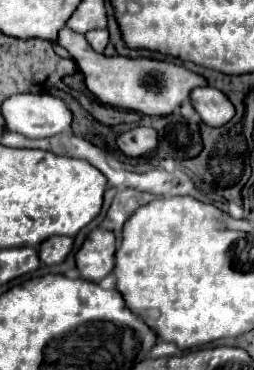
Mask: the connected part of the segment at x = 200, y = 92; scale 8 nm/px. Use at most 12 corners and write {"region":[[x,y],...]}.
{"region":[[196,87],[192,107],[210,127],[234,117],[228,97],[214,87]]}

